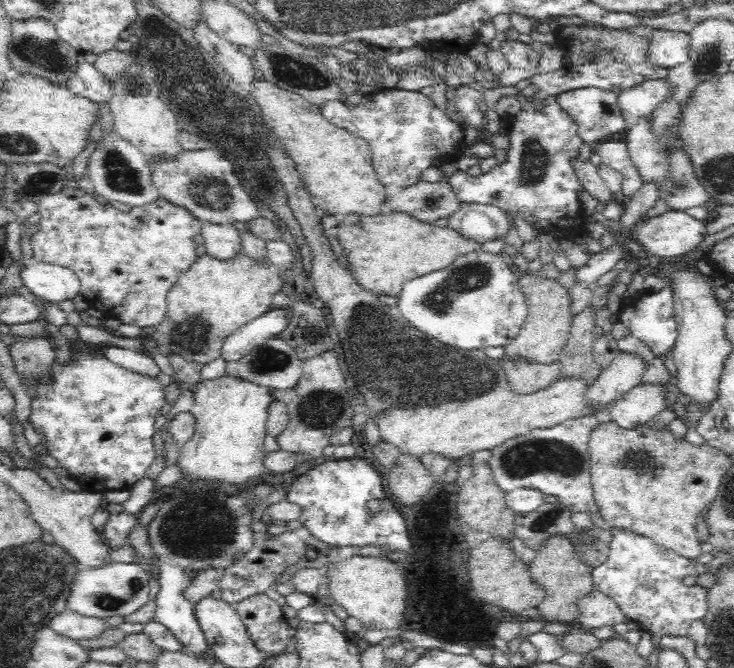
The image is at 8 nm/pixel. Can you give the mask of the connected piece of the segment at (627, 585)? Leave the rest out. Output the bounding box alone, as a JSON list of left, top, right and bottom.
[591,528,710,652]

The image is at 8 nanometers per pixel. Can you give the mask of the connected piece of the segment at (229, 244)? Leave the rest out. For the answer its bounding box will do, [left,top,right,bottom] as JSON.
[201,223,243,262]

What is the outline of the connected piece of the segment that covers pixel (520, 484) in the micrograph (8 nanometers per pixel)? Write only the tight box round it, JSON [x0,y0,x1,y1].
[486,414,600,512]

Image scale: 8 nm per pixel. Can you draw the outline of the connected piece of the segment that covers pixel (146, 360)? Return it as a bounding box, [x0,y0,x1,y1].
[100,344,160,377]

